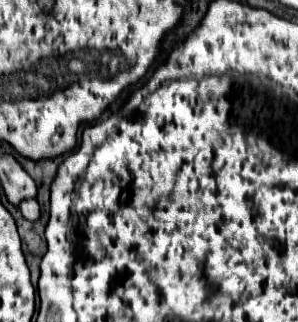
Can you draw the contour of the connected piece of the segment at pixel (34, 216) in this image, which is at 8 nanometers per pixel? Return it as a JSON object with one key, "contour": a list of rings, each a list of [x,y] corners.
{"contour":[[[36,199],[22,201],[22,203],[20,203],[20,211],[22,211],[22,215],[24,215],[28,221],[32,221],[32,223],[36,223],[36,221],[40,219],[40,207],[38,207],[38,201],[36,201]]]}

